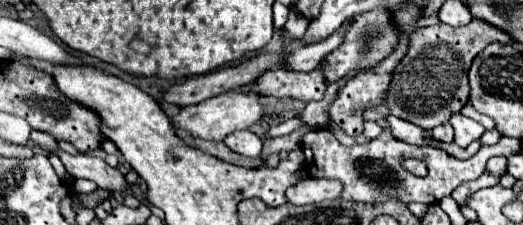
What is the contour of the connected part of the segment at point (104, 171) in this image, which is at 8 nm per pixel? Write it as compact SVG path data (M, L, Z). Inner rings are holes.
M61 148L51 150L51 152L61 158L63 166L67 168L67 172L73 178L87 178L87 180L93 180L97 186L111 188L111 190L129 188L129 184L125 182L125 176L117 168L111 168L103 158L95 158L95 156L89 156L89 154L73 156L73 154L67 154Z

